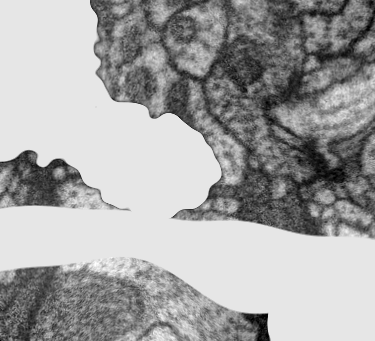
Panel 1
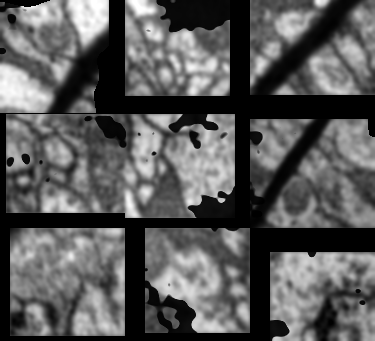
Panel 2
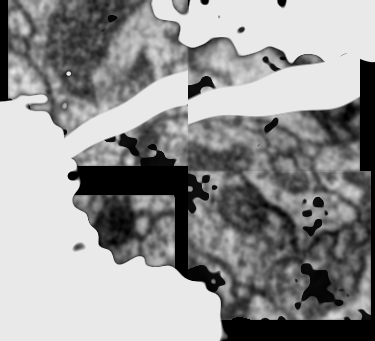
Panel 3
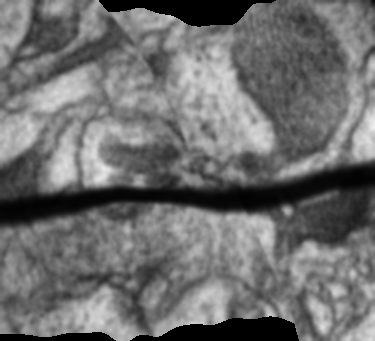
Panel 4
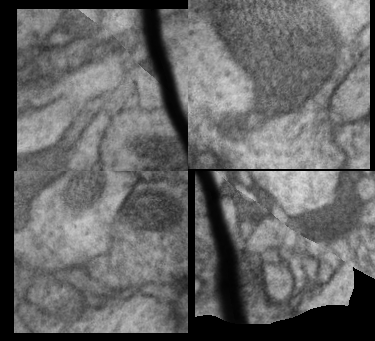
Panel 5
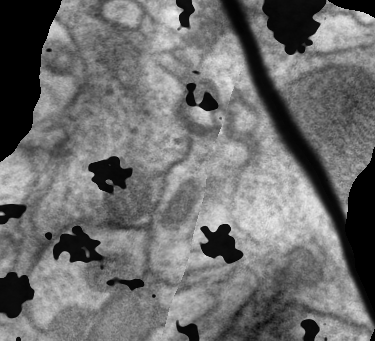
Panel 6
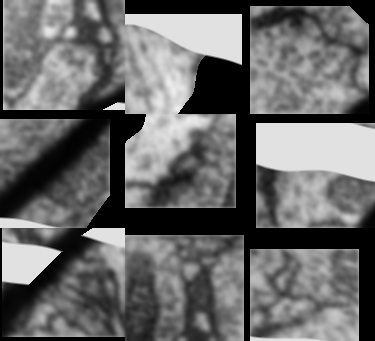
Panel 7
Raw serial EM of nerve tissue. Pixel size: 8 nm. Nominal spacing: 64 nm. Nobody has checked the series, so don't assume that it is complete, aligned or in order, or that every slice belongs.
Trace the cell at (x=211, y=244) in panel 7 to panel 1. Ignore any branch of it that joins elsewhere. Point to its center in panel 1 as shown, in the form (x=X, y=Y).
(x=325, y=195)

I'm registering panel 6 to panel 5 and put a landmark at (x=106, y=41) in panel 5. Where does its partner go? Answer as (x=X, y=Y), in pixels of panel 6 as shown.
(x=278, y=290)

